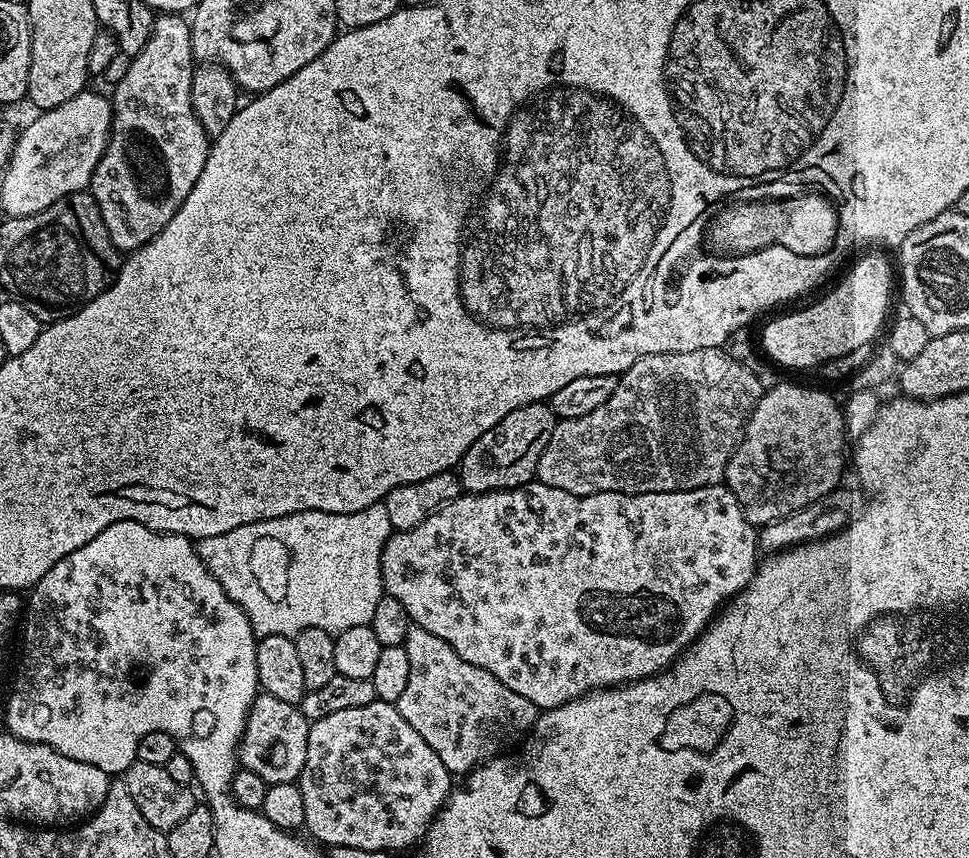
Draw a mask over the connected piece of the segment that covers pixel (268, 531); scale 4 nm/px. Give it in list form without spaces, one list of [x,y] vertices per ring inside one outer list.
[[[378,502],[354,514],[306,510],[282,518],[250,522],[246,526],[226,530],[226,534],[214,534],[195,541],[195,546],[206,570],[218,578],[222,590],[226,590],[228,597],[247,614],[257,637],[294,638],[307,628],[339,634],[350,630],[350,626],[371,625],[374,609],[386,595],[382,582],[382,550],[393,531],[386,506]]]

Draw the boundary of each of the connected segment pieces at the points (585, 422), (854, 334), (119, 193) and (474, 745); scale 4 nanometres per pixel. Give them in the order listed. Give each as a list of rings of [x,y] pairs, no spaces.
[[[723,347],[646,354],[642,358],[638,358],[638,362],[634,362],[625,372],[619,373],[614,394],[610,394],[610,398],[606,398],[606,402],[602,402],[602,406],[590,410],[590,414],[582,414],[582,418],[570,418],[569,420],[557,419],[554,434],[550,434],[550,442],[546,442],[546,450],[542,450],[542,458],[538,458],[535,479],[546,486],[554,486],[554,490],[566,490],[566,494],[578,494],[579,496],[585,496],[586,494],[602,494],[603,492],[625,492],[626,494],[646,494],[647,492],[685,492],[686,490],[701,488],[702,486],[719,484],[724,479],[724,471],[730,462],[730,458],[734,454],[734,450],[740,445],[740,437],[744,435],[744,425],[747,424],[749,416],[751,416],[752,412],[756,409],[756,403],[760,401],[760,397],[763,396],[766,391],[765,385],[762,386],[760,384],[763,384],[761,377],[750,374],[750,370],[746,370],[746,366],[734,362],[734,358],[730,358],[730,354]]]
[[[864,256],[844,277],[840,280],[840,285],[837,288],[832,288],[828,293],[825,294],[821,300],[816,300],[813,304],[808,304],[805,308],[800,308],[797,312],[788,312],[785,316],[780,316],[777,320],[772,320],[764,328],[764,344],[762,340],[762,351],[769,361],[773,365],[781,364],[784,368],[812,368],[812,370],[819,369],[821,364],[826,363],[830,358],[842,358],[842,354],[850,354],[850,350],[855,350],[858,346],[866,346],[872,344],[875,341],[875,336],[879,334],[880,327],[881,332],[885,327],[886,321],[889,319],[888,316],[888,303],[892,300],[892,288],[894,292],[894,268],[888,265],[888,260],[884,256]]]
[[[160,14],[152,21],[152,33],[148,35],[146,46],[142,46],[142,50],[137,56],[132,57],[130,70],[126,70],[126,78],[122,78],[122,82],[118,82],[111,89],[112,130],[108,133],[106,150],[102,154],[102,158],[92,175],[90,191],[94,202],[98,202],[98,210],[102,214],[102,222],[106,222],[106,230],[110,234],[117,252],[121,254],[131,254],[136,249],[146,246],[146,242],[153,240],[164,229],[166,222],[170,222],[170,218],[174,218],[174,214],[178,214],[182,202],[186,202],[186,194],[190,194],[190,190],[194,190],[194,182],[198,182],[198,174],[202,174],[202,166],[206,166],[210,137],[206,134],[206,130],[202,130],[202,122],[198,122],[198,118],[194,114],[194,106],[190,102],[190,86],[192,85],[193,71],[194,57],[192,55],[191,23],[180,14]]]
[[[414,626],[406,634],[403,646],[410,660],[410,676],[406,690],[395,702],[396,709],[402,718],[406,718],[406,722],[410,722],[410,726],[414,726],[414,730],[418,730],[418,734],[422,734],[422,739],[430,745],[434,754],[438,754],[438,759],[448,772],[467,774],[505,750],[519,745],[531,733],[538,715],[534,702],[530,702],[530,698],[522,698],[522,694],[514,694],[510,686],[502,686],[502,682],[498,682],[490,670],[482,670],[482,666],[470,666],[470,662],[458,658],[458,654],[454,654],[452,647],[442,642],[438,634],[430,634],[430,630]]]

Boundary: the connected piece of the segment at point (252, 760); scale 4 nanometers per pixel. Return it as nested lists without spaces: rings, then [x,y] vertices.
[[[257,695],[248,711],[248,721],[238,749],[239,767],[254,770],[268,785],[291,784],[299,781],[306,762],[306,742],[310,721],[297,705],[281,702],[273,696]]]

